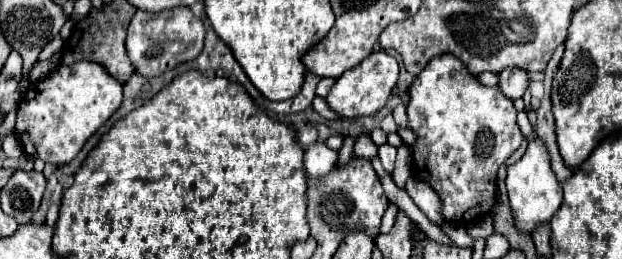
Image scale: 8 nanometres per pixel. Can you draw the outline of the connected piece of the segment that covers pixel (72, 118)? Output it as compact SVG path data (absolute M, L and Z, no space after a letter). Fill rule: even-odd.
M76 62L72 66L58 66L44 80L32 82L22 96L18 104L16 138L28 156L62 166L76 158L86 140L102 128L120 104L122 84L106 76L106 70L98 68L98 64Z

